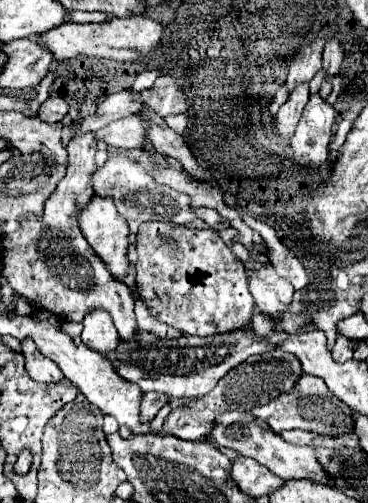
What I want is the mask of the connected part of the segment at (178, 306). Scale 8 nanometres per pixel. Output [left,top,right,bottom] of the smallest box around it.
[136,222,254,336]

